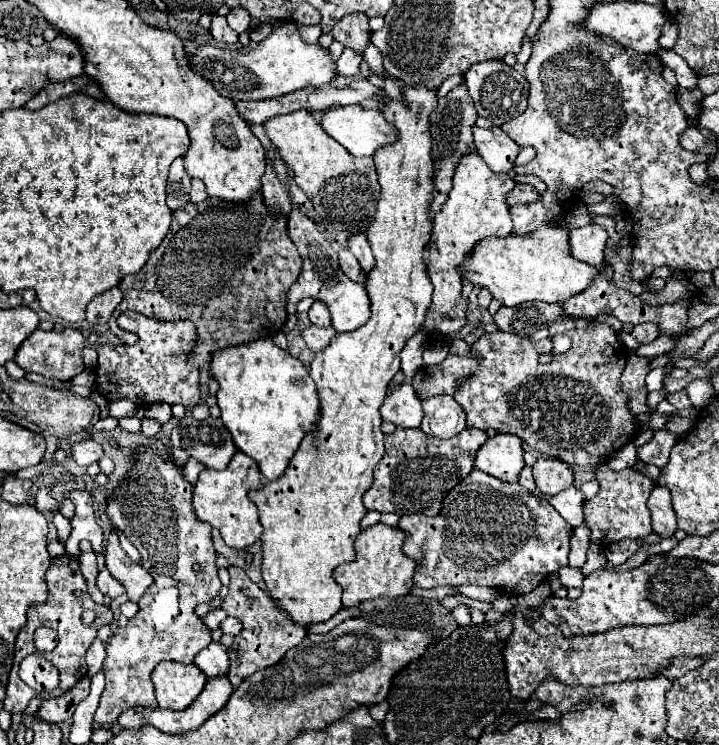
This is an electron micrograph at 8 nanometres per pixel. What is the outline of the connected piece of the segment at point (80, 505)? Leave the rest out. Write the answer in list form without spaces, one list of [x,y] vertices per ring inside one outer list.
[[[77,489],[77,491],[71,491],[69,495],[69,501],[73,501],[75,505],[75,517],[71,521],[73,529],[71,529],[71,535],[65,543],[65,551],[73,557],[79,557],[81,549],[79,549],[79,543],[83,539],[87,539],[93,547],[93,551],[103,557],[105,553],[105,545],[103,545],[103,529],[99,527],[97,519],[95,519],[95,509],[93,509],[93,497],[91,493],[83,491],[83,489]]]

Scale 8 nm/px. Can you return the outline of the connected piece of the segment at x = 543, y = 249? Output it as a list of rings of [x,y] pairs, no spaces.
[[[543,225],[527,235],[491,237],[481,241],[465,259],[461,273],[469,277],[471,283],[487,287],[503,305],[515,307],[525,301],[563,303],[579,291],[585,291],[599,269],[577,261],[571,255],[569,231],[563,231],[561,225]]]

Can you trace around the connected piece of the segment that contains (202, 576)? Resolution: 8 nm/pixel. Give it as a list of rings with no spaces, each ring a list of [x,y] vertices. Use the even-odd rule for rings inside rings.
[[[133,449],[133,465],[123,477],[123,481],[111,491],[111,497],[107,497],[107,517],[111,519],[117,529],[123,529],[123,533],[129,537],[129,541],[139,549],[141,553],[141,565],[153,573],[157,579],[155,585],[139,599],[139,613],[127,623],[127,627],[121,627],[113,633],[113,637],[107,641],[107,657],[103,663],[103,673],[107,679],[105,691],[101,695],[95,723],[113,723],[117,721],[119,713],[131,707],[149,707],[157,709],[157,701],[153,695],[153,683],[151,683],[151,671],[161,661],[185,661],[191,663],[193,657],[211,643],[211,633],[207,625],[193,613],[199,603],[207,603],[213,597],[219,595],[221,581],[217,577],[217,565],[215,565],[215,549],[211,543],[211,525],[197,519],[193,507],[191,507],[191,495],[193,485],[185,479],[183,471],[175,463],[171,455],[159,455],[153,449]],[[193,565],[199,565],[199,571],[193,569]]]

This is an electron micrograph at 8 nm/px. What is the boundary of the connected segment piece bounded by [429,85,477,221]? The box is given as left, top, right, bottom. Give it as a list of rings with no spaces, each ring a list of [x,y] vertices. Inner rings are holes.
[[[459,85],[451,93],[441,97],[439,105],[431,113],[431,129],[429,131],[431,131],[431,139],[433,139],[431,155],[433,155],[433,163],[435,163],[433,199],[429,203],[431,221],[441,211],[441,205],[447,201],[447,195],[453,187],[453,175],[455,175],[455,169],[457,169],[461,157],[465,157],[467,151],[475,151],[473,133],[471,133],[471,127],[475,125],[475,119],[477,119],[477,111],[475,111],[475,105],[471,103],[471,97],[467,95],[465,85]]]

